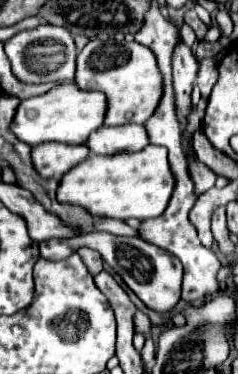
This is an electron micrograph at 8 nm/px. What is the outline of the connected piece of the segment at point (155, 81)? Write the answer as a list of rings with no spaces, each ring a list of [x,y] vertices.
[[[89,41],[77,55],[75,85],[81,91],[101,91],[107,97],[109,109],[105,113],[105,125],[145,123],[161,99],[161,73],[155,55],[135,41]]]

